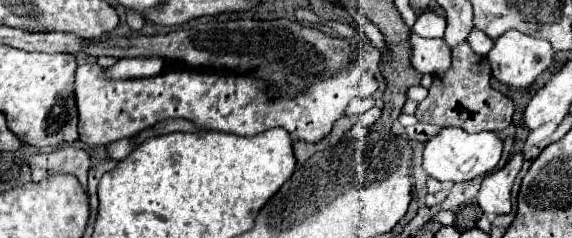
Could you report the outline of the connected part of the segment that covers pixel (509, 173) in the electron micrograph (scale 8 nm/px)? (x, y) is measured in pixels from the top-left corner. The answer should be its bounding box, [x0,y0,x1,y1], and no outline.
[477,151,523,215]

